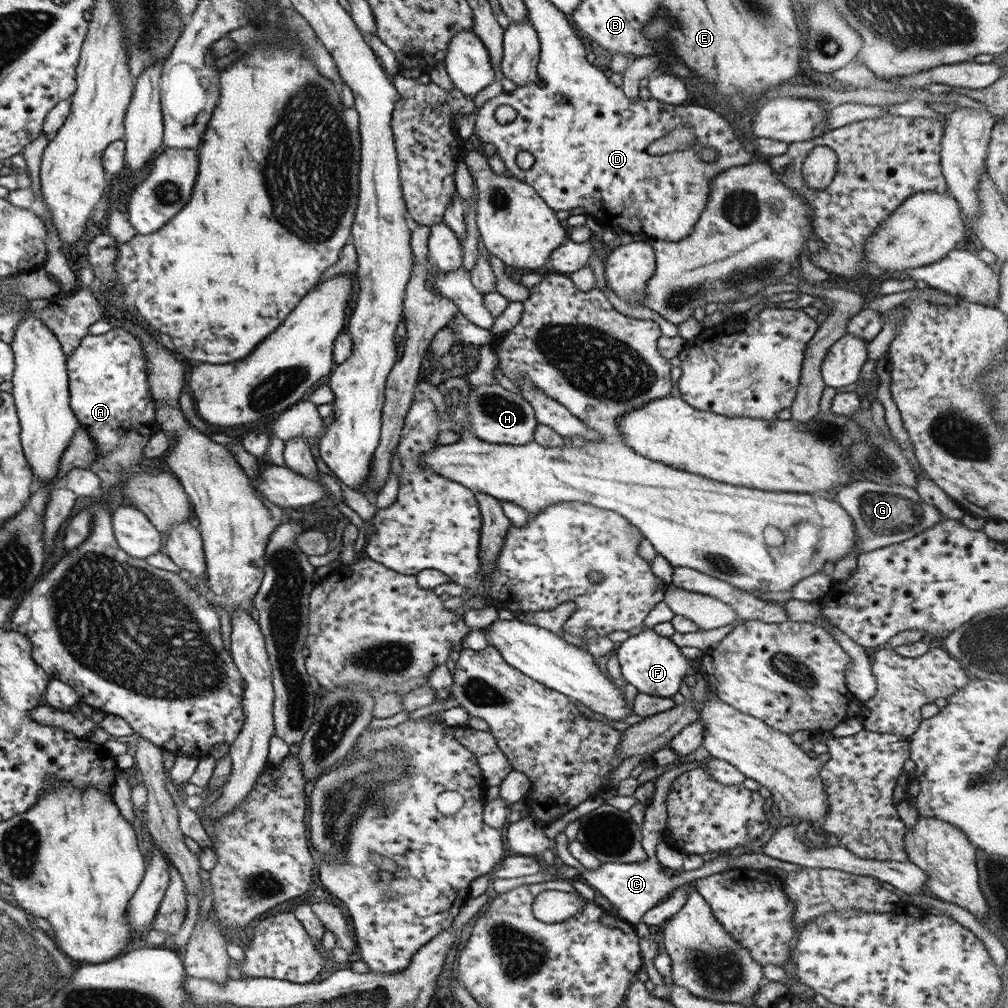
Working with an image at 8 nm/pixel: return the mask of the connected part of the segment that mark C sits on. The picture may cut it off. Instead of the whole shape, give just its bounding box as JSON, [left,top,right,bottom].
[554,831,805,927]

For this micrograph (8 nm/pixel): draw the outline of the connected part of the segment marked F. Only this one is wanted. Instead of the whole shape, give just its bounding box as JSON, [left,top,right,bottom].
[616,628,691,698]

